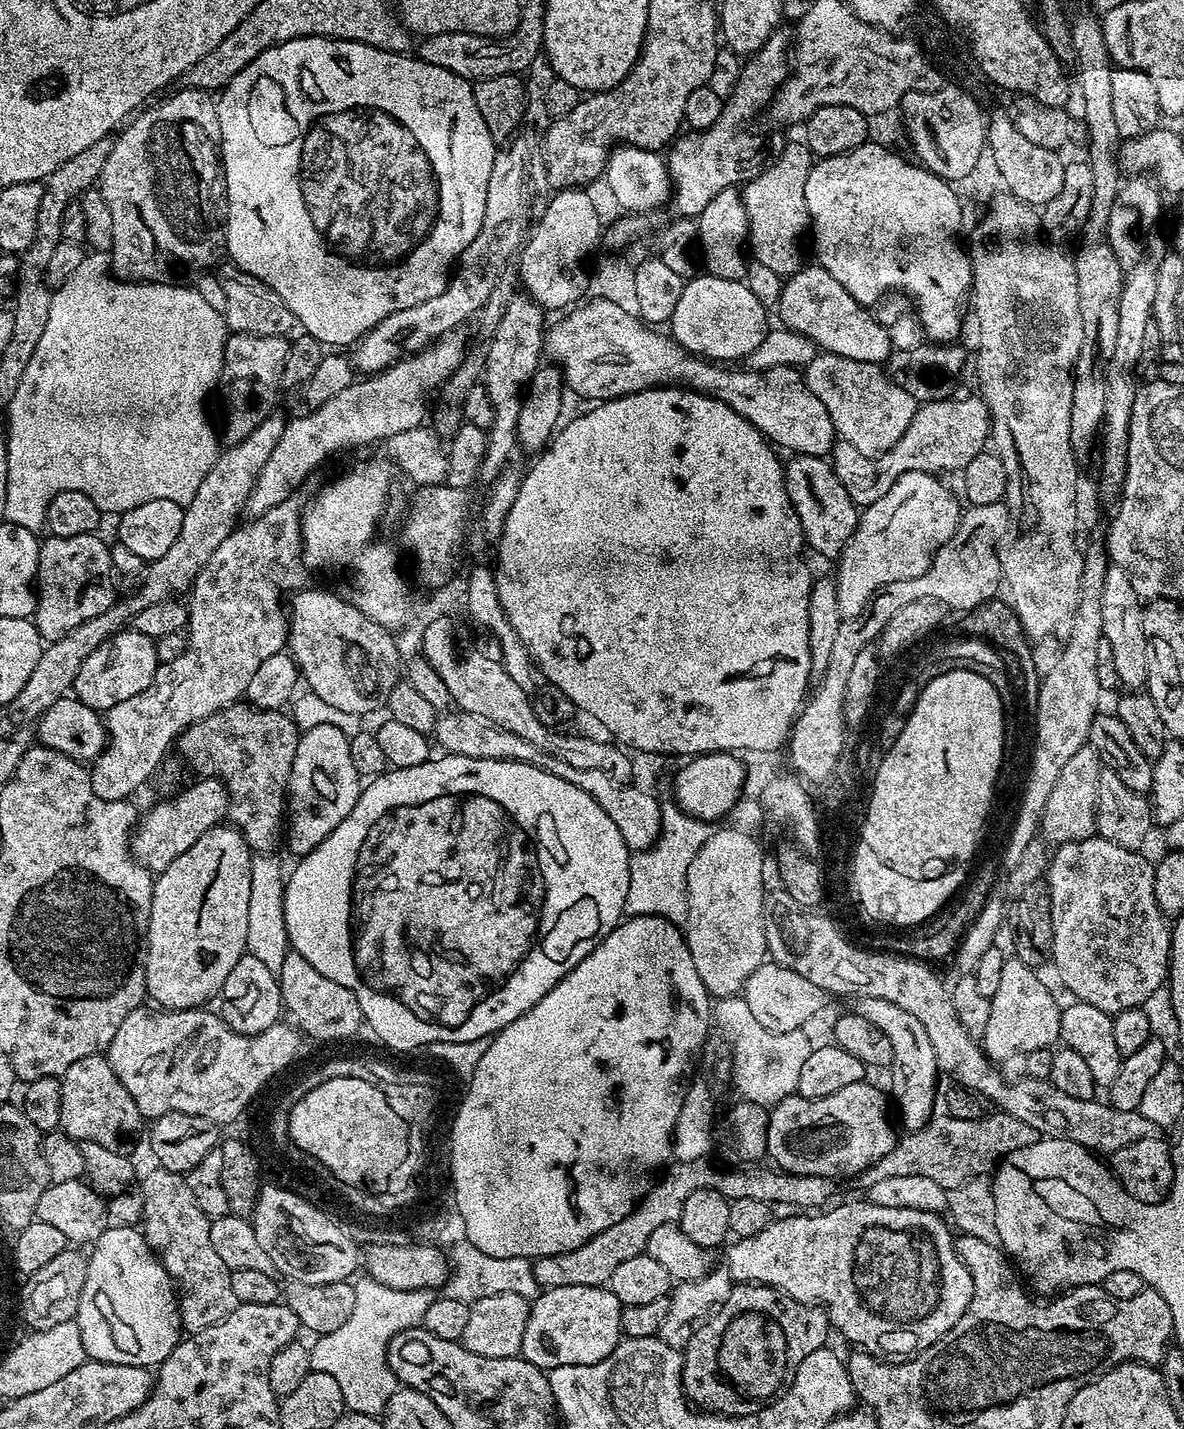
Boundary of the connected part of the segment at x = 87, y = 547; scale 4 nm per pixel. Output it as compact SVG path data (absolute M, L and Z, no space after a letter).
M78 534L74 538L62 538L49 535L40 545L40 557L38 558L38 570L36 571L36 611L34 623L45 641L51 642L62 638L74 626L82 626L86 618L94 618L102 614L117 599L117 581L112 575L111 554L109 545L99 540L99 535Z

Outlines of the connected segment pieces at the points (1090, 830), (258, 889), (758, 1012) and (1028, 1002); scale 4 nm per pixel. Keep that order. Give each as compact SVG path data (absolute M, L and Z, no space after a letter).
M1084 744L1066 762L1062 775L1058 778L1058 786L1050 793L1046 802L1046 810L1042 814L1040 832L1049 845L1059 846L1071 840L1085 840L1097 835L1096 831L1096 800L1100 796L1102 783L1102 765L1100 756L1092 745Z
M272 852L255 853L250 862L250 910L248 912L248 928L246 942L247 955L258 958L266 970L278 974L282 970L282 962L290 950L288 931L284 918L284 885L286 868Z
M765 962L750 974L750 978L744 984L742 993L744 1000L750 1006L750 1014L766 1030L774 1034L786 1034L787 1032L799 1032L824 1008L826 993L810 978L802 978L802 974L794 974L794 970L783 968L775 962Z
M1008 962L1004 965L1004 982L998 986L998 994L994 994L990 999L990 1018L986 1022L986 1030L982 1033L982 1047L988 1055L988 1059L993 1062L1001 1062L1011 1058L1019 1052L1030 1053L1039 1048L1044 1048L1044 1040L1048 1040L1048 1004L1038 1003L1038 990L1035 988L1038 980L1037 969L1031 968L1029 964L1019 962Z

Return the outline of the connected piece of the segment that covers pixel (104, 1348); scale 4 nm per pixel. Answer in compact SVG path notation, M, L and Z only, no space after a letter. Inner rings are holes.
M109 1226L91 1245L90 1251L86 1286L82 1286L74 1321L82 1338L85 1357L147 1369L158 1366L182 1339L178 1292L161 1257L152 1251L144 1241L143 1231L136 1226Z

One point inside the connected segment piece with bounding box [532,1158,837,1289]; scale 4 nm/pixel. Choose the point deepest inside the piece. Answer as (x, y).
(591, 1264)

